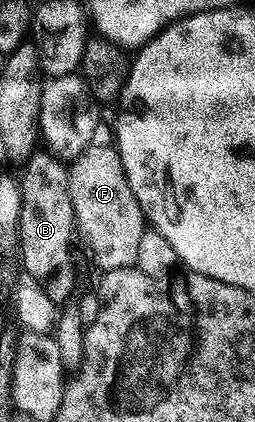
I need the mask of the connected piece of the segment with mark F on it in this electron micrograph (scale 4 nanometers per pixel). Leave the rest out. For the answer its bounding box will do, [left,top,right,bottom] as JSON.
[68,144,147,271]

